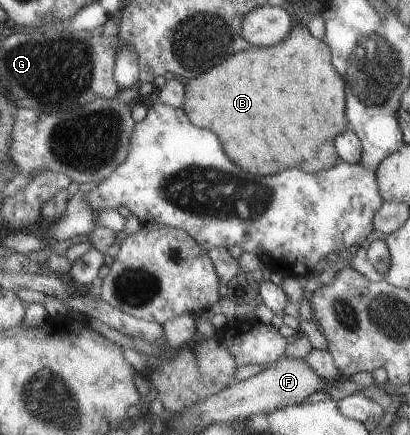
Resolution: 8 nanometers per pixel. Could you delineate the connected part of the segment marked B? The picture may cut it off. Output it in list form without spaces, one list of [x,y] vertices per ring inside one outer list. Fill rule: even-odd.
[[[295,24],[291,31],[272,47],[250,47],[250,51],[240,51],[238,55],[230,55],[229,58],[213,66],[210,70],[198,75],[198,78],[187,81],[186,98],[183,111],[189,116],[190,122],[201,129],[214,131],[218,139],[222,139],[222,147],[226,147],[226,155],[242,167],[242,171],[250,171],[252,175],[272,175],[286,167],[298,167],[305,173],[312,174],[333,167],[337,162],[333,142],[347,128],[344,109],[344,85],[342,79],[336,75],[336,71],[330,65],[330,53],[328,47],[318,39],[311,37],[305,27]]]

